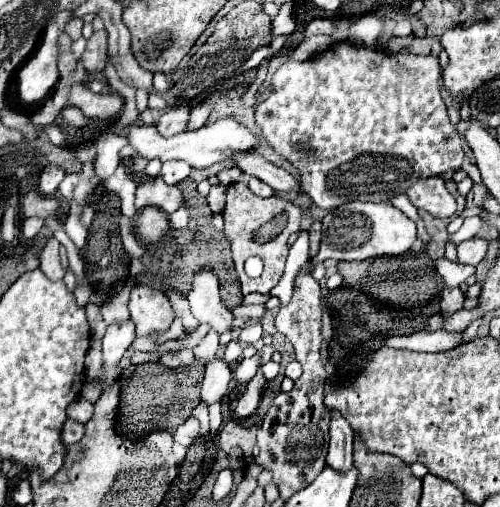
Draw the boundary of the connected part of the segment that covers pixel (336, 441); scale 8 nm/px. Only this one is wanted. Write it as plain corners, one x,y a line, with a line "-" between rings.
331,411
331,443
327,453
327,465
345,473
345,469
353,467
353,431
349,423
341,417
341,413

